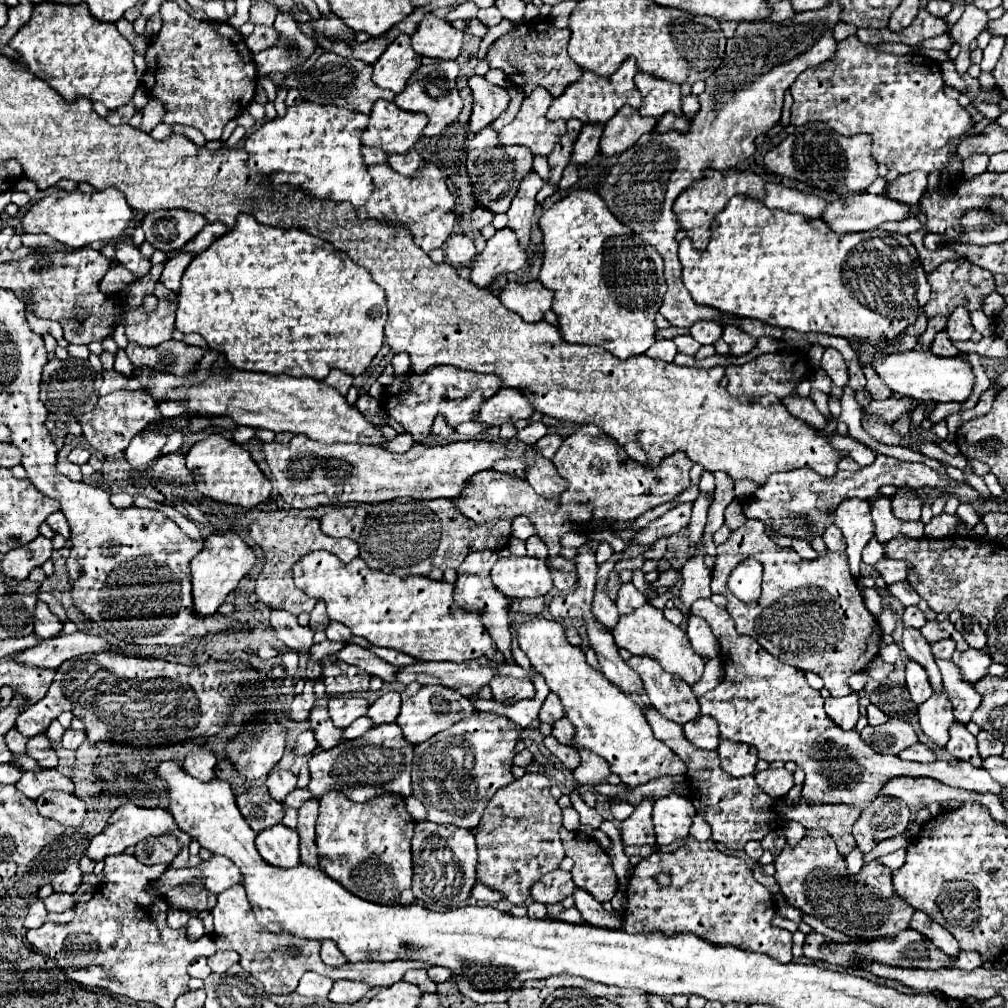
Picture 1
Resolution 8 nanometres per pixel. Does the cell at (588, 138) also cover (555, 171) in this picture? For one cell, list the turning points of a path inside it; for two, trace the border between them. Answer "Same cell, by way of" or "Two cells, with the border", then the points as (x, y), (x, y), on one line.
Two cells, with the border (570, 163), (574, 142), (576, 141), (576, 138), (578, 138), (578, 134), (580, 133), (580, 130), (582, 129), (583, 125)

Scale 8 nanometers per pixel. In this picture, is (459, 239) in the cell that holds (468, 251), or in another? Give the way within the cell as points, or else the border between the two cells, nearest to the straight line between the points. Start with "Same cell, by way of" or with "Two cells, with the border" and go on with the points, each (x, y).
Same cell, by way of (464, 246)

